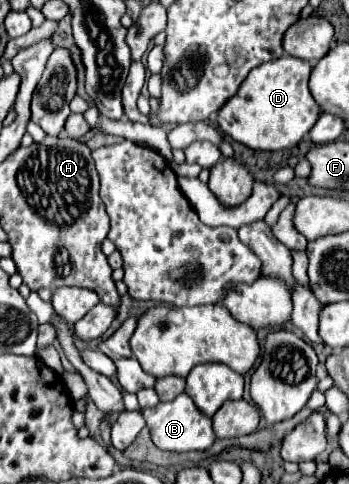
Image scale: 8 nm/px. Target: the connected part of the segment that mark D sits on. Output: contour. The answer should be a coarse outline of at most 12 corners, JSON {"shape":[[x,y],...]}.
{"shape":[[311,64],[253,68],[219,110],[253,150],[293,148],[321,114]]}

